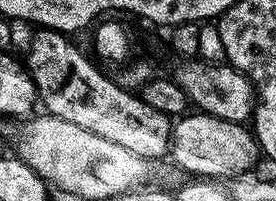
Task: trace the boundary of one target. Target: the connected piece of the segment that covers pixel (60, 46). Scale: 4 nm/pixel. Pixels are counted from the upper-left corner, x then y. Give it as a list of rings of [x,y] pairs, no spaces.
[[[39,28],[31,38],[31,47],[27,50],[25,65],[31,74],[33,84],[39,93],[42,109],[54,118],[69,120],[69,124],[77,124],[97,136],[105,136],[105,140],[113,140],[113,144],[121,144],[121,148],[129,148],[129,152],[137,152],[137,156],[162,158],[170,151],[173,122],[166,114],[144,102],[138,93],[123,90],[114,77],[102,74],[77,47],[71,43],[68,35],[57,30]]]

